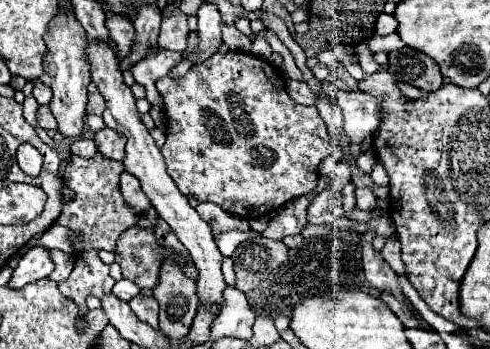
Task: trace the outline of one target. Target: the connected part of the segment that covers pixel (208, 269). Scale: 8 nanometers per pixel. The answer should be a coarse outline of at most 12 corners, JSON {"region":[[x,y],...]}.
{"region":[[87,41],[103,121],[127,137],[125,171],[199,271],[201,303],[223,305],[221,251],[211,227],[167,173],[119,59]]}

